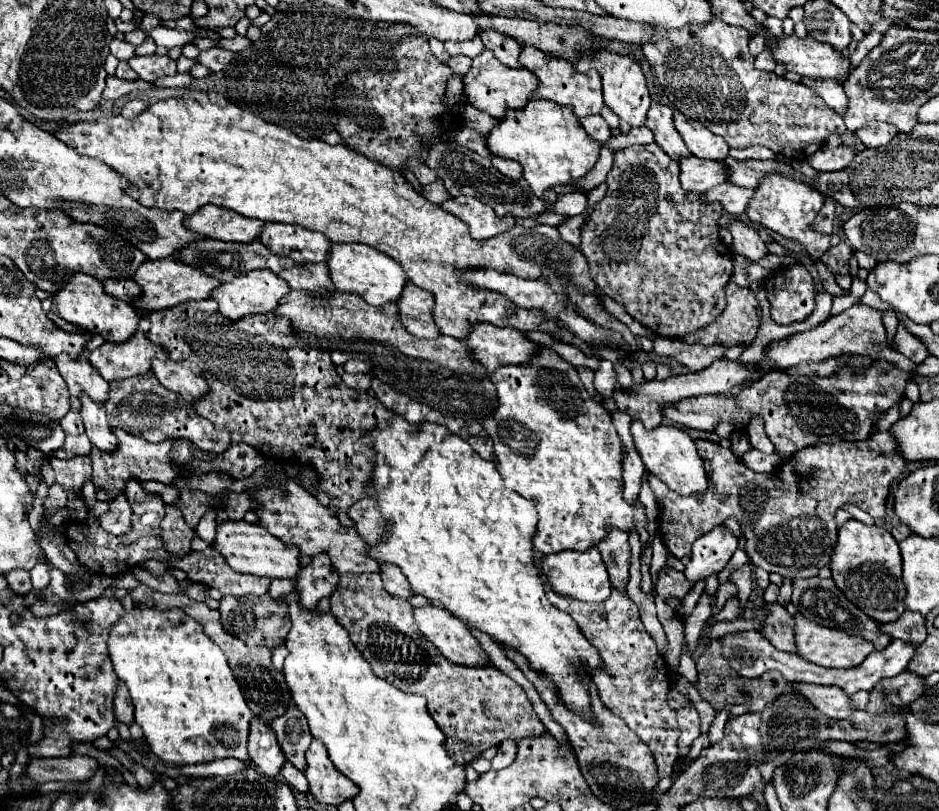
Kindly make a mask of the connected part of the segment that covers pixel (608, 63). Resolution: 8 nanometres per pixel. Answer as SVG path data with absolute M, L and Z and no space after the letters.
M598 49L592 55L580 55L580 59L576 61L578 71L586 71L588 67L596 69L602 77L602 89L604 89L606 105L626 123L644 125L652 99L650 99L646 79L644 79L644 73L642 73L640 65L636 61L632 61L628 55L618 55L618 53L612 53L608 49Z

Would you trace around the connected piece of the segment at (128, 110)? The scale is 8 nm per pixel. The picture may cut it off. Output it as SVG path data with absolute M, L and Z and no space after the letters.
M130 99L130 101L126 101L126 105L124 105L124 109L122 109L122 117L124 117L124 119L134 119L134 117L140 115L144 109L146 109L146 103L144 103L142 99Z

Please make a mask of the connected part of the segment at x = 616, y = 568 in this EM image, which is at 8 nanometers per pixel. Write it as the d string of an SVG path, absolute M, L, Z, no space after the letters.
M614 531L598 543L598 551L602 553L602 559L608 567L608 575L612 581L612 587L618 591L626 589L628 583L628 567L630 567L630 545L628 535L624 531Z

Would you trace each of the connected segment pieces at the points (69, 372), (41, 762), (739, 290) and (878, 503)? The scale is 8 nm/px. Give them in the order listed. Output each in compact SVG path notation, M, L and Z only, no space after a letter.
M58 355L54 361L56 361L58 371L64 377L72 397L78 397L78 395L84 393L96 403L108 401L110 385L108 385L108 381L104 381L100 377L98 371L94 371L94 367L90 365L88 359L80 357L80 359L74 361L68 355Z
M70 753L68 757L34 759L26 767L26 773L36 783L46 783L46 781L88 781L98 769L100 769L100 765L94 757Z
M728 283L726 287L726 309L708 327L694 331L684 337L686 343L700 345L750 345L758 331L758 299L748 287Z
M890 429L876 431L876 435L872 435L872 439L868 441L858 441L858 443L838 441L838 443L818 443L804 447L796 451L790 459L782 461L772 473L754 473L746 469L738 459L738 455L734 455L726 443L712 443L706 439L698 439L696 447L708 475L708 489L704 495L688 495L688 497L676 495L660 479L648 475L650 487L660 505L658 523L670 555L676 559L690 555L692 543L700 535L712 531L716 525L722 525L726 517L738 517L742 533L746 537L746 551L752 565L762 567L768 573L778 573L784 579L816 577L818 571L830 563L832 549L838 543L838 527L834 515L844 503L860 507L862 511L870 513L874 519L886 517L886 499L890 493L890 485L902 475L906 465L904 459L896 455L896 439L892 439Z

